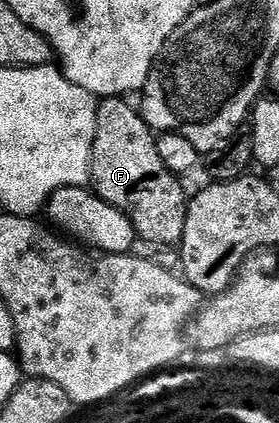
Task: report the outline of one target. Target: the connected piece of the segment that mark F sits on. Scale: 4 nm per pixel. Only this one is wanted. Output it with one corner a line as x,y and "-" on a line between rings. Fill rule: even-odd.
125,97
99,101
89,185
100,200
112,204
132,220
135,235
141,241
151,242
156,248
177,247
184,236
188,193
182,187
183,179
164,168
160,152
156,152
155,131
126,102
129,101

